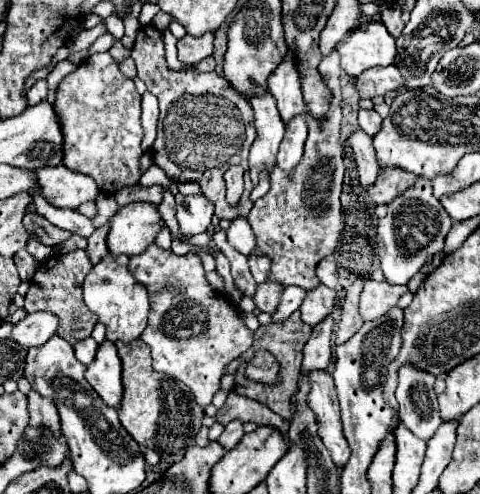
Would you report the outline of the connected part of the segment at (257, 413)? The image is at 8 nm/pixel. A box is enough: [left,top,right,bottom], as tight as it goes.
[216,391,288,437]

